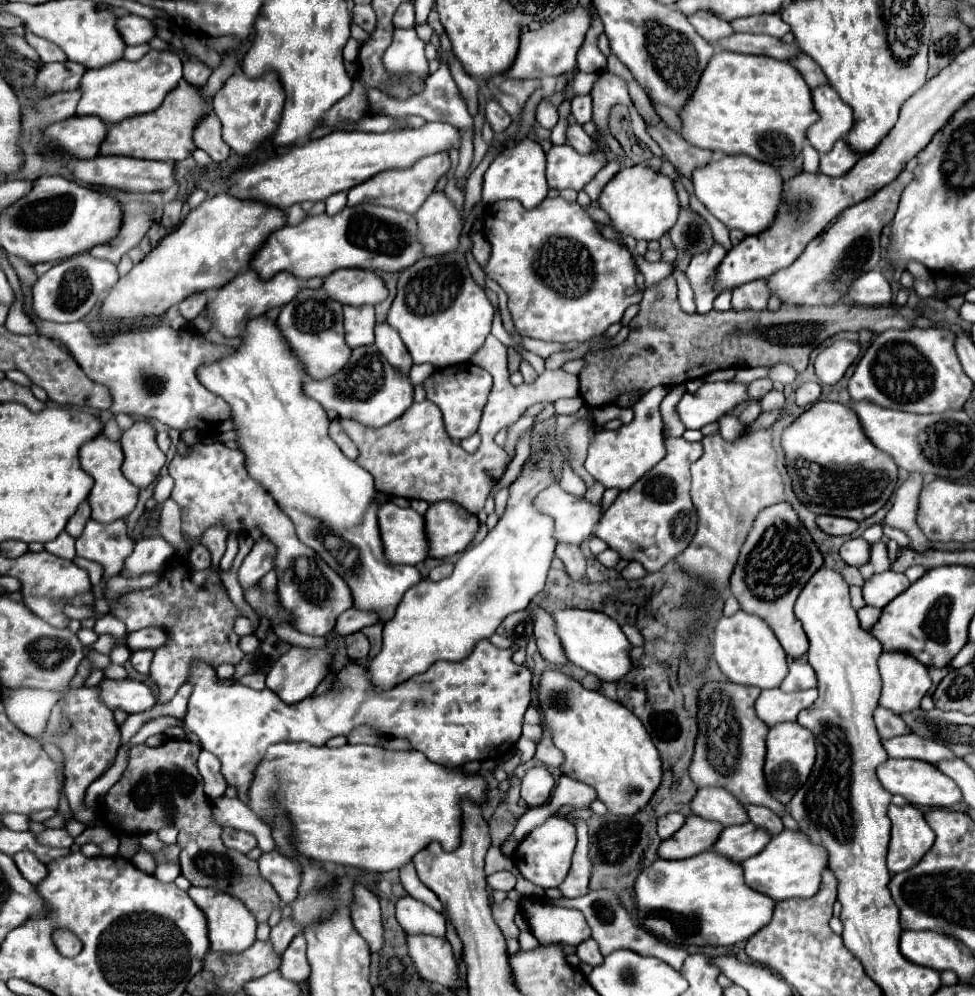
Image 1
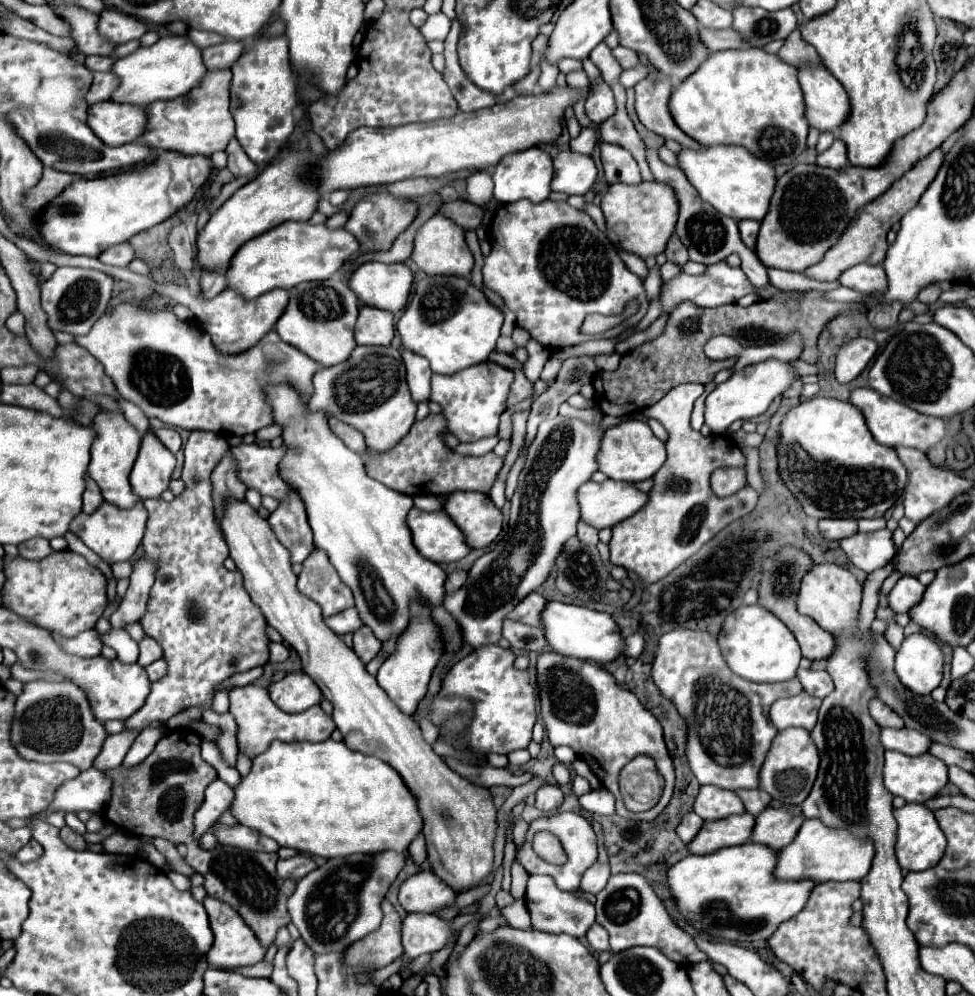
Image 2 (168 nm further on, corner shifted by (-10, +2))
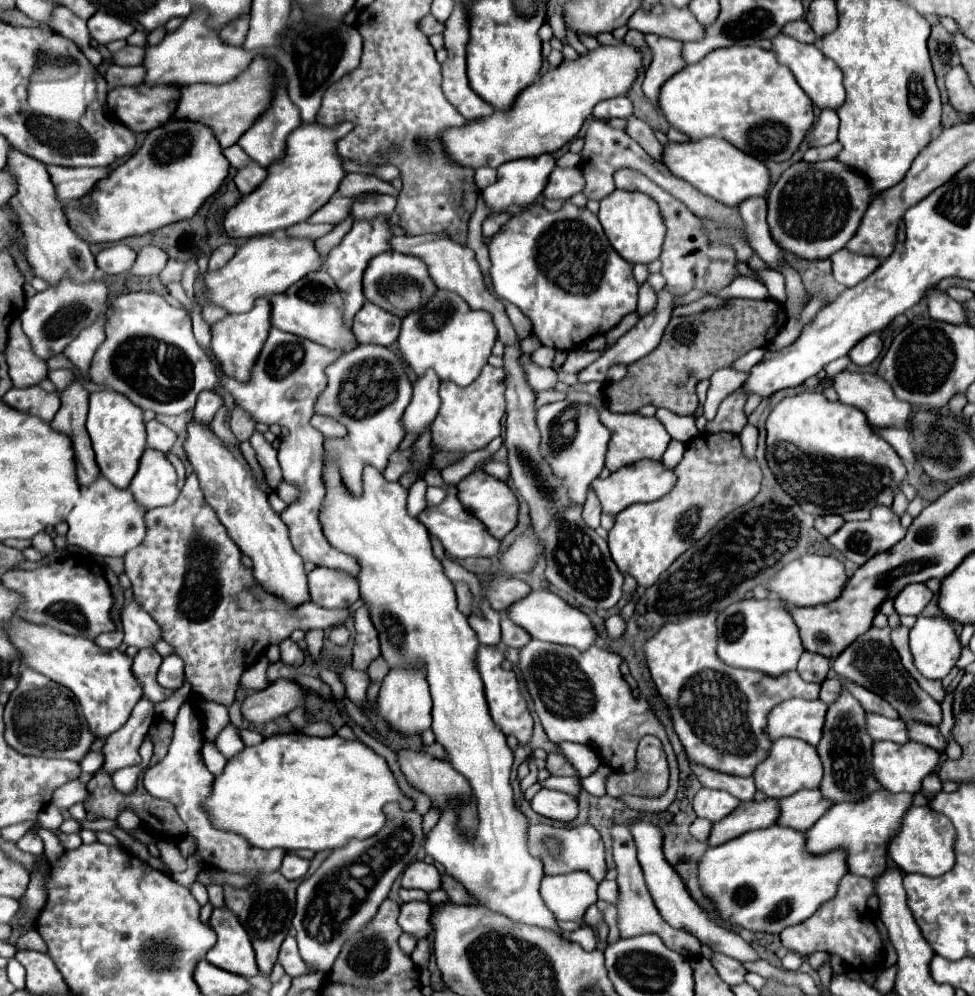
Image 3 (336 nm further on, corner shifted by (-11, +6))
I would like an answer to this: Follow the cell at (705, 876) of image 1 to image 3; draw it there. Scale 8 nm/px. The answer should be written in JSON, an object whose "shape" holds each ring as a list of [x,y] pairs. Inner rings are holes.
{"shape":[[[774,824],[770,828],[752,830],[746,832],[744,836],[738,836],[736,840],[710,848],[698,864],[698,880],[704,894],[710,900],[714,900],[714,904],[718,906],[718,910],[726,920],[754,932],[778,934],[784,928],[800,924],[802,920],[810,918],[820,908],[820,904],[826,904],[832,900],[832,896],[836,896],[840,880],[848,874],[846,858],[848,852],[844,852],[844,848],[836,848],[832,852],[812,856],[806,850],[804,832]]]}

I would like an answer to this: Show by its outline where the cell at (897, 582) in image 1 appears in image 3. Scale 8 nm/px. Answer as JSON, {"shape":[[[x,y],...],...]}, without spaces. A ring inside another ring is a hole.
{"shape":[[[908,584],[908,588],[904,588],[900,592],[900,596],[894,600],[894,608],[896,612],[908,614],[908,616],[918,616],[926,604],[932,600],[932,592],[926,588],[926,584]]]}

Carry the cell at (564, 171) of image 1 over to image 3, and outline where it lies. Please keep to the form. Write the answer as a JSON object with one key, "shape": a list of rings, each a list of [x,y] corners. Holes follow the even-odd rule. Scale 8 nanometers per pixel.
{"shape":[[[554,168],[542,196],[548,200],[568,200],[574,194],[582,192],[582,188],[584,178],[580,176],[580,168]]]}

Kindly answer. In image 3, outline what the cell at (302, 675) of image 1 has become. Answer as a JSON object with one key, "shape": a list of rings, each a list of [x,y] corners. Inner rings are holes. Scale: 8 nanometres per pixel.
{"shape":[[[276,680],[266,690],[246,696],[242,702],[242,716],[252,724],[266,724],[280,716],[290,714],[296,706],[304,704],[306,694],[290,680]]]}

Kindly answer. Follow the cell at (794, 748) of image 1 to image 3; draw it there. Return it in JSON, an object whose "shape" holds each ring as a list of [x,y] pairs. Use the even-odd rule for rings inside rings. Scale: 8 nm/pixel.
{"shape":[[[780,738],[772,742],[768,758],[760,762],[754,770],[756,788],[776,800],[792,796],[794,792],[804,788],[818,788],[820,780],[822,780],[822,762],[816,748],[812,748],[810,744],[804,744],[802,740],[792,740],[792,738]]]}

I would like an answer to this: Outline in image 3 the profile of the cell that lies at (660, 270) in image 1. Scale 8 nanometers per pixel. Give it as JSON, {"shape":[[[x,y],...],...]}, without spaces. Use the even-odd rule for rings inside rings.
{"shape":[[[605,350],[597,351],[570,351],[562,368],[566,373],[578,373],[580,370],[599,358]]]}

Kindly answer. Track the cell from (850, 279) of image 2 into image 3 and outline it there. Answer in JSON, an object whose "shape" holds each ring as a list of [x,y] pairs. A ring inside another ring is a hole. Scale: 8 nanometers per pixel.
{"shape":[[[846,248],[832,254],[830,260],[832,260],[832,270],[834,270],[836,282],[840,282],[844,286],[856,286],[858,282],[862,282],[866,276],[870,276],[880,266],[880,258],[856,254]]]}

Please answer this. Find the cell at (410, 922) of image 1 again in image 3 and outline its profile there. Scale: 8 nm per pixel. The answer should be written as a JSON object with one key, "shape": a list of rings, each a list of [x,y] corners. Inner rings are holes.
{"shape":[[[416,860],[402,874],[402,886],[404,888],[420,888],[424,892],[438,890],[440,888],[440,874],[434,864]]]}

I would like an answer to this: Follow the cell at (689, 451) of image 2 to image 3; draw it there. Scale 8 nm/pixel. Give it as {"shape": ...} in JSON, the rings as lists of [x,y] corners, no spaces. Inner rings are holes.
{"shape":[[[730,432],[694,438],[674,472],[678,482],[670,494],[656,502],[624,508],[616,516],[616,524],[608,536],[610,554],[618,570],[634,576],[638,586],[644,588],[650,588],[692,542],[700,540],[728,512],[740,504],[748,504],[758,494],[762,480],[758,462],[742,454],[740,438]]]}

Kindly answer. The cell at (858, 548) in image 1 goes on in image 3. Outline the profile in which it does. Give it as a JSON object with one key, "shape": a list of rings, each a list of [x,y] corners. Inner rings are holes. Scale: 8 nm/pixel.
{"shape":[[[878,504],[878,506],[874,506],[874,508],[870,510],[870,518],[868,518],[868,520],[844,522],[844,526],[842,526],[838,532],[834,532],[834,534],[828,538],[828,542],[830,542],[834,548],[838,548],[848,560],[852,560],[854,564],[862,566],[862,564],[866,564],[872,556],[890,550],[890,548],[892,548],[896,542],[900,542],[904,536],[906,536],[906,528],[902,528],[900,518],[892,512],[892,508]]]}

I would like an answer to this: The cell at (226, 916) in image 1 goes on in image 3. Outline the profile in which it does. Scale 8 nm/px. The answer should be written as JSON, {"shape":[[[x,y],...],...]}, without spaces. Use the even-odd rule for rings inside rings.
{"shape":[[[214,908],[210,926],[218,934],[218,942],[206,954],[206,960],[244,978],[256,976],[256,956],[252,956],[252,944],[236,916],[232,916],[228,908]]]}

